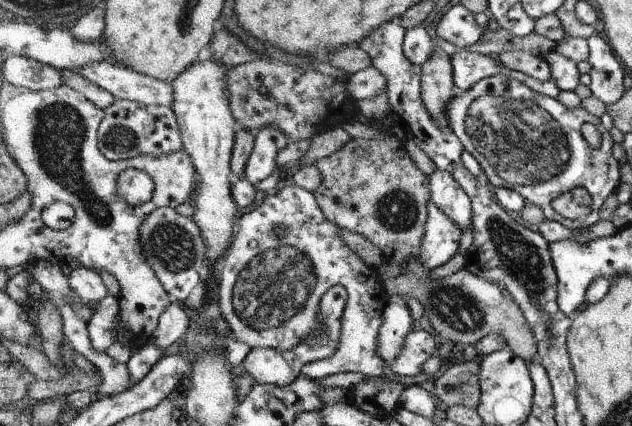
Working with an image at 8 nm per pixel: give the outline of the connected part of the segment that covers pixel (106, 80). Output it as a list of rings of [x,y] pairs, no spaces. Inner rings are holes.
[[[110,61],[82,67],[79,73],[119,100],[142,102],[148,106],[173,107],[174,93],[171,82],[158,81],[135,69],[120,67]]]

